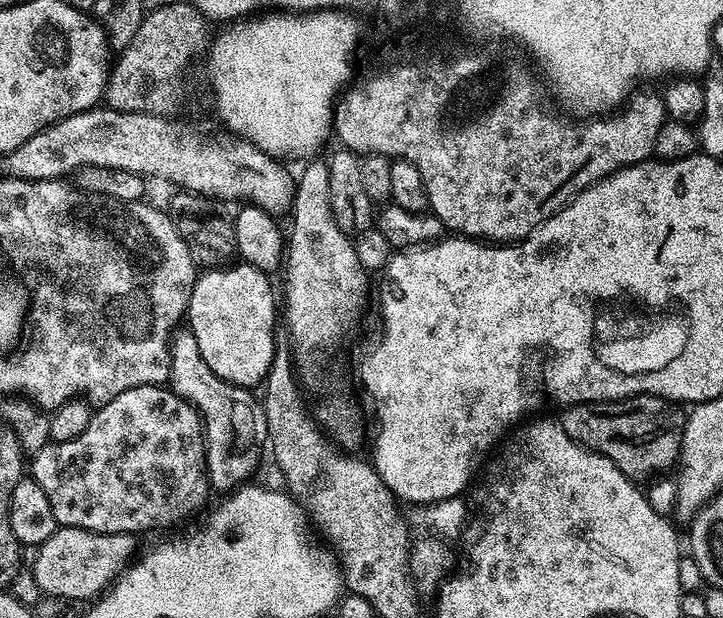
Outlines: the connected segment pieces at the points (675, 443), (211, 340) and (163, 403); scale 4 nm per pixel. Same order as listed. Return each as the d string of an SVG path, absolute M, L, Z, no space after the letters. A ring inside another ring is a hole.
M629 396L626 400L610 400L607 402L589 402L586 404L569 404L558 416L558 423L571 440L576 440L583 448L610 458L630 478L636 476L652 476L664 474L680 459L680 439L683 434L685 417L675 403L663 396Z
M236 262L231 266L201 271L196 277L196 284L193 285L188 299L186 324L197 340L198 350L201 351L206 366L218 378L247 390L254 389L255 384L257 387L264 380L271 369L272 357L278 345L278 340L272 337L276 332L276 320L278 324L278 298L272 294L272 284L268 280L271 279L257 268Z
M147 384L126 390L118 394L110 402L99 405L92 413L92 421L78 434L78 438L67 440L61 444L55 442L45 443L45 448L37 454L32 460L31 479L35 480L44 496L48 499L48 505L52 511L57 525L66 528L85 528L91 532L123 532L125 534L137 534L144 532L147 528L164 528L167 524L176 524L179 520L187 518L191 512L196 512L204 504L204 499L210 495L209 480L205 475L205 445L202 441L202 419L195 408L188 404L187 401L176 396L175 393L167 387L159 384Z

